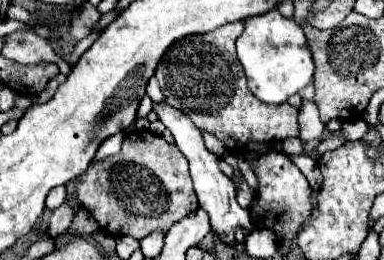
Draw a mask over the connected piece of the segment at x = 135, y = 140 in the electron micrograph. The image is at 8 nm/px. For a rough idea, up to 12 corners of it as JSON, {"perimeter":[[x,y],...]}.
{"perimeter":[[129,132],[77,200],[111,236],[167,232],[197,210],[187,158]]}

